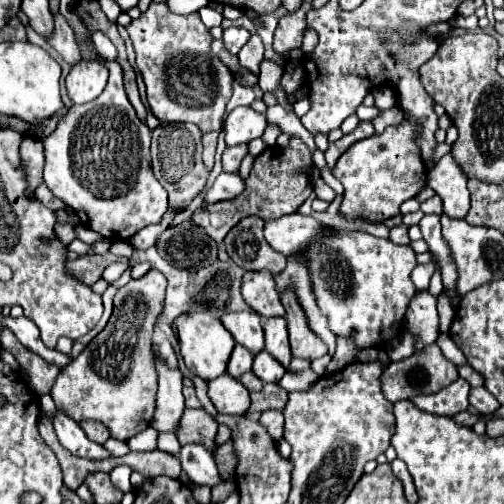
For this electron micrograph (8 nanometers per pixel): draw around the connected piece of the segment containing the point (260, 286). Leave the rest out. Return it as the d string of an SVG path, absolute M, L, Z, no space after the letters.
M268 270L246 272L242 278L242 296L246 304L260 316L274 318L286 314L276 292L276 280Z

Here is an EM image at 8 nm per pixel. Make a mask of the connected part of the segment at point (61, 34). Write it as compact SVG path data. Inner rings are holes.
M60 12L54 14L54 34L52 34L52 38L48 38L48 44L56 52L60 52L68 64L74 64L80 60L80 52L78 52L78 44L74 40L74 32Z

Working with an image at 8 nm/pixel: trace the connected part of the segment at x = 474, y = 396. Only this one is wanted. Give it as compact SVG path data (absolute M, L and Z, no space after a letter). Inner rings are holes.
M470 388L470 404L480 414L494 414L500 408L500 402L486 388Z

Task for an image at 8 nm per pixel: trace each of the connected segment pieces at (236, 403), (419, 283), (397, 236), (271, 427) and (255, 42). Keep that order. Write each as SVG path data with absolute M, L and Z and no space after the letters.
M222 374L208 382L208 396L220 414L246 414L250 408L248 390L230 374Z
M432 262L428 264L418 264L414 270L412 270L412 282L418 290L428 290L428 284L430 284L430 278L434 274L436 266Z
M398 224L390 230L390 240L394 244L410 244L410 238L408 238L408 228L404 224Z
M276 410L262 412L260 420L262 420L262 426L268 428L268 434L272 434L274 440L282 438L282 434L284 434L284 416L282 416L282 412L276 412Z
M254 34L248 40L248 44L240 50L238 54L240 58L240 64L248 70L252 70L253 73L259 74L259 64L264 58L264 46L259 35Z

